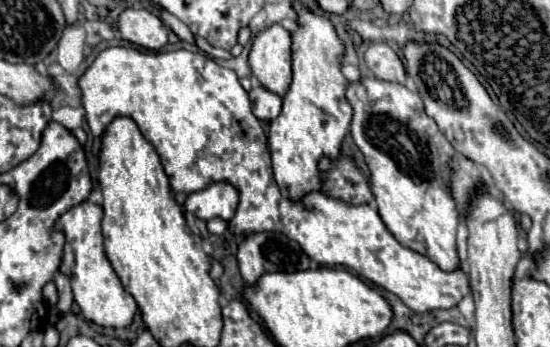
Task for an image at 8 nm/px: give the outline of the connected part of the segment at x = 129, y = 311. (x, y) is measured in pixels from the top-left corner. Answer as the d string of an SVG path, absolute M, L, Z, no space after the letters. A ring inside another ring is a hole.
M85 200L67 212L63 212L55 220L55 230L65 234L65 246L63 246L63 258L61 258L61 272L69 276L71 288L73 288L73 298L81 308L81 314L89 320L95 322L97 326L105 328L123 328L129 326L135 312L137 304L131 294L127 294L113 272L105 250L103 250L103 234L101 234L101 218L103 218L103 208Z

